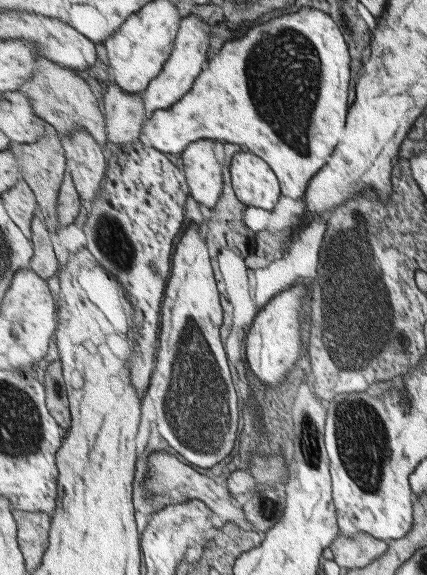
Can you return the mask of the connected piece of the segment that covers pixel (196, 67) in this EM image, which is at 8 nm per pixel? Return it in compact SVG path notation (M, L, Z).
M189 16L181 22L181 29L177 41L174 43L171 58L166 62L162 73L150 82L147 90L142 92L148 115L151 116L159 109L170 109L181 98L191 92L199 75L209 65L208 52L211 46L210 28L209 22L206 23L201 16Z

